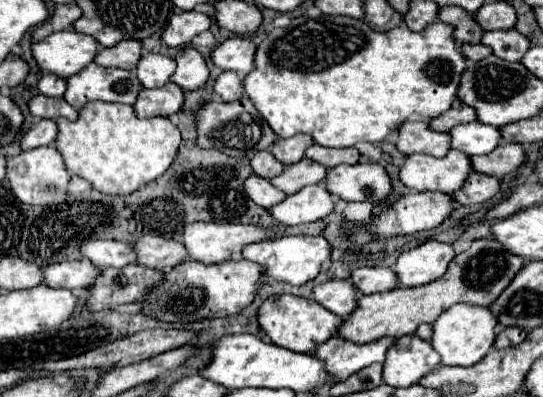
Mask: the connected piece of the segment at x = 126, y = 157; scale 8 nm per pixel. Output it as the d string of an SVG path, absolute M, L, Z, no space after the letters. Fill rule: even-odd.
M89 102L75 122L57 118L59 134L55 140L65 166L71 174L89 180L105 194L131 194L159 178L175 160L181 144L179 128L169 118L137 118L133 106Z

